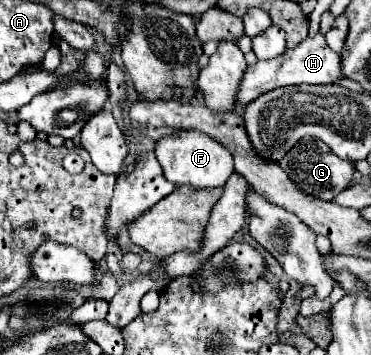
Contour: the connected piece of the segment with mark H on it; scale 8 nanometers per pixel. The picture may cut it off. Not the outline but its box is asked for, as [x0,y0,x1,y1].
[238,34,346,108]

